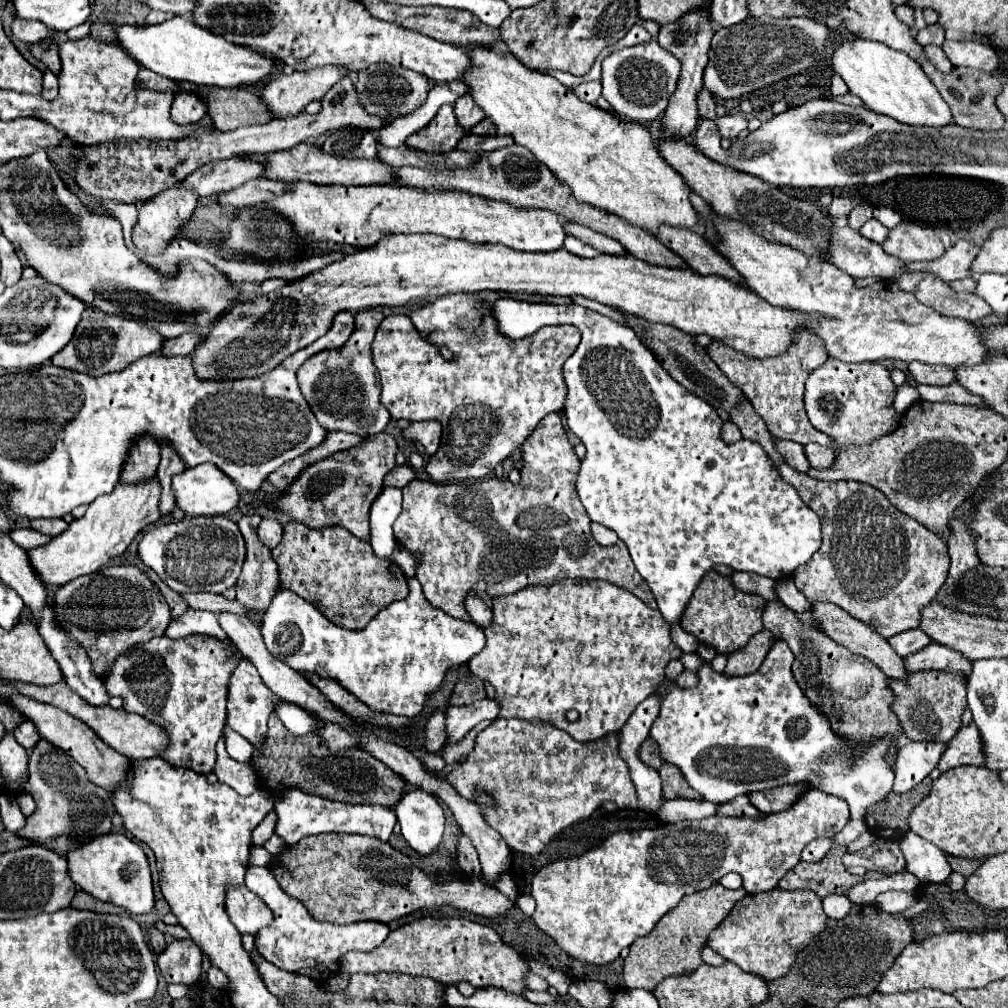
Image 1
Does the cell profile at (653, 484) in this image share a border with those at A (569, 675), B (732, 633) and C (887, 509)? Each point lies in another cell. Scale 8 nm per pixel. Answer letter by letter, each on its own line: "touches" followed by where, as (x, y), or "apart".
A: touches (663, 617)
B: touches (692, 594)
C: touches (797, 494)

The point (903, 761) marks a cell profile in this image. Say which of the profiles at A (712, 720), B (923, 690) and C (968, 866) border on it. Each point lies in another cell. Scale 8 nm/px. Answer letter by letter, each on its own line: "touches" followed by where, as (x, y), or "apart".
A: touches (893, 778)
B: touches (926, 741)
C: apart

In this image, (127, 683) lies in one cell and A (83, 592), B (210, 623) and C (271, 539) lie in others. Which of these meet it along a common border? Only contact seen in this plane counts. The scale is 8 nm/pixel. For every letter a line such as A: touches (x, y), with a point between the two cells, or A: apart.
A: touches (130, 648)
B: touches (195, 634)
C: apart

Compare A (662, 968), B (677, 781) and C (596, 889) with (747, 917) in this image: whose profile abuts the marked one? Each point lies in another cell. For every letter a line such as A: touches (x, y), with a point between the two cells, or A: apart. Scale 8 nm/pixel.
A: touches (724, 918)
B: apart
C: touches (763, 891)

